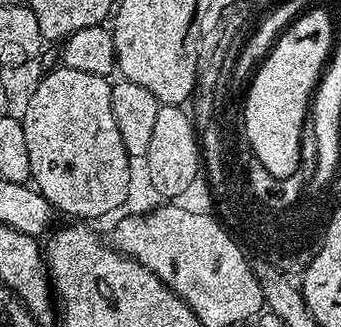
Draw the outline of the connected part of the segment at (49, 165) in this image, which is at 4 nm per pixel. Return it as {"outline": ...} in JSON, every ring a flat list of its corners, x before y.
{"outline":[[61,66,55,67,55,72,47,71,42,80,35,88,35,92,28,102,26,113,21,122,24,126,24,138,28,142,28,158,32,162,30,180,33,187,48,201,59,213,67,212,67,217,77,218,82,222,95,222,101,216,106,216,109,212,114,212,126,200,126,195,130,192,130,164,132,158,124,150,124,142,120,138,120,129,116,126,116,118,112,118,112,94,110,93,111,81,104,76,88,74,84,70,72,70]]}

